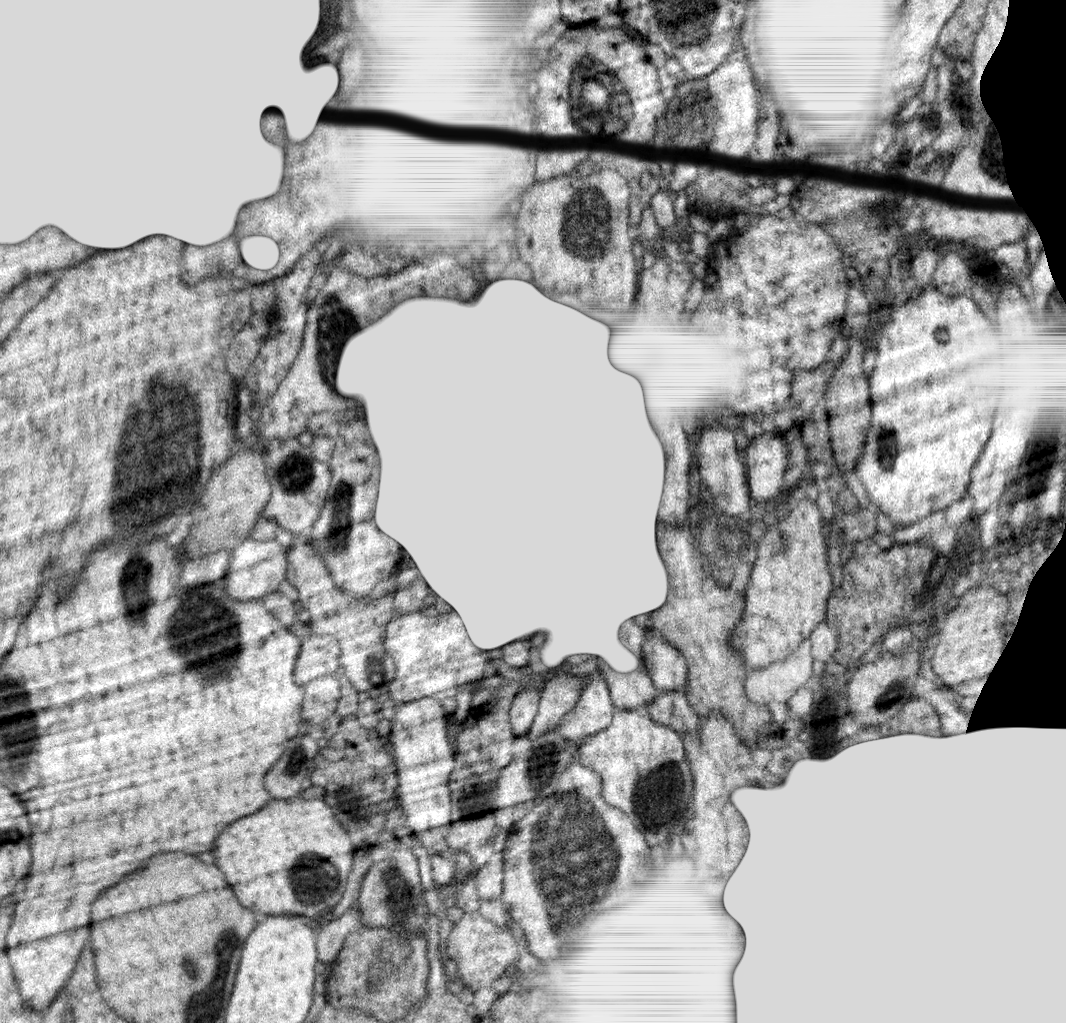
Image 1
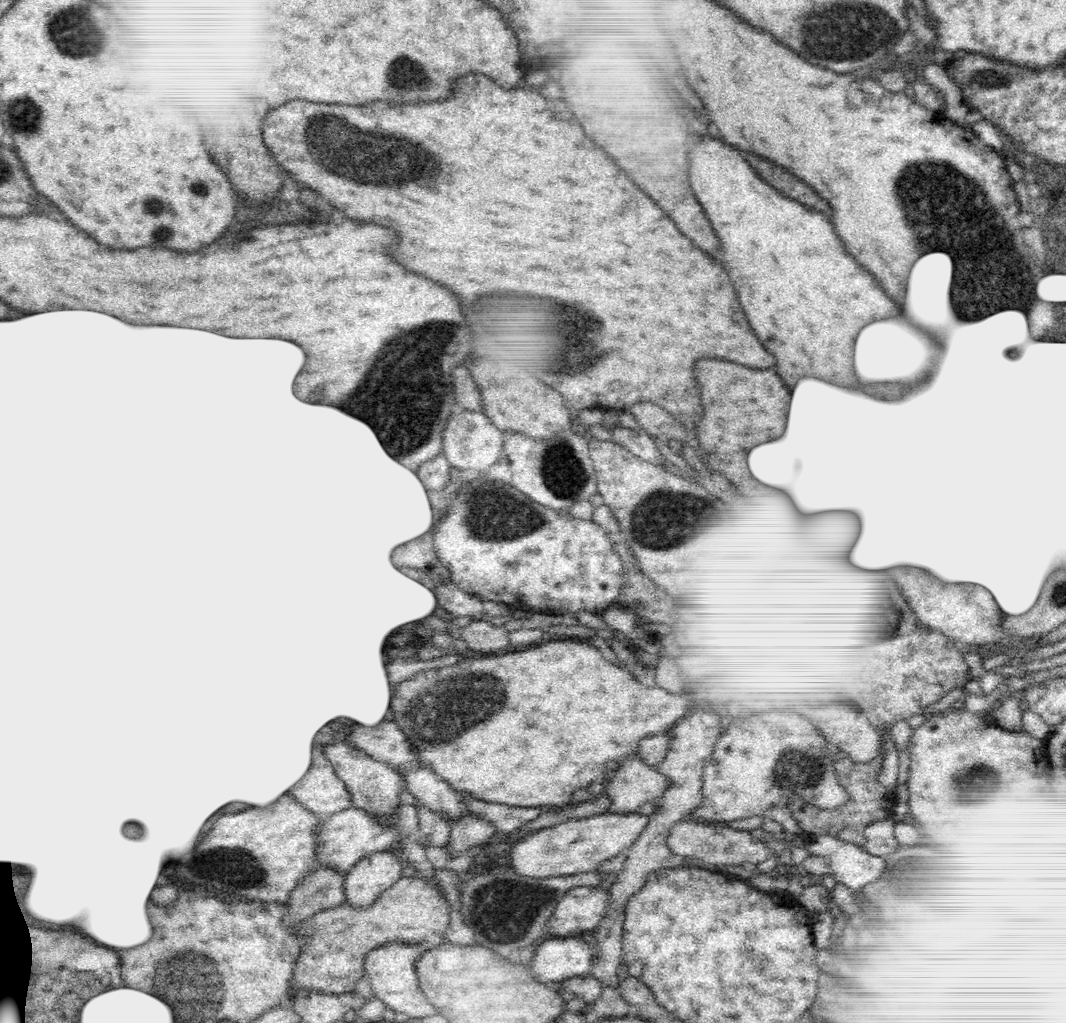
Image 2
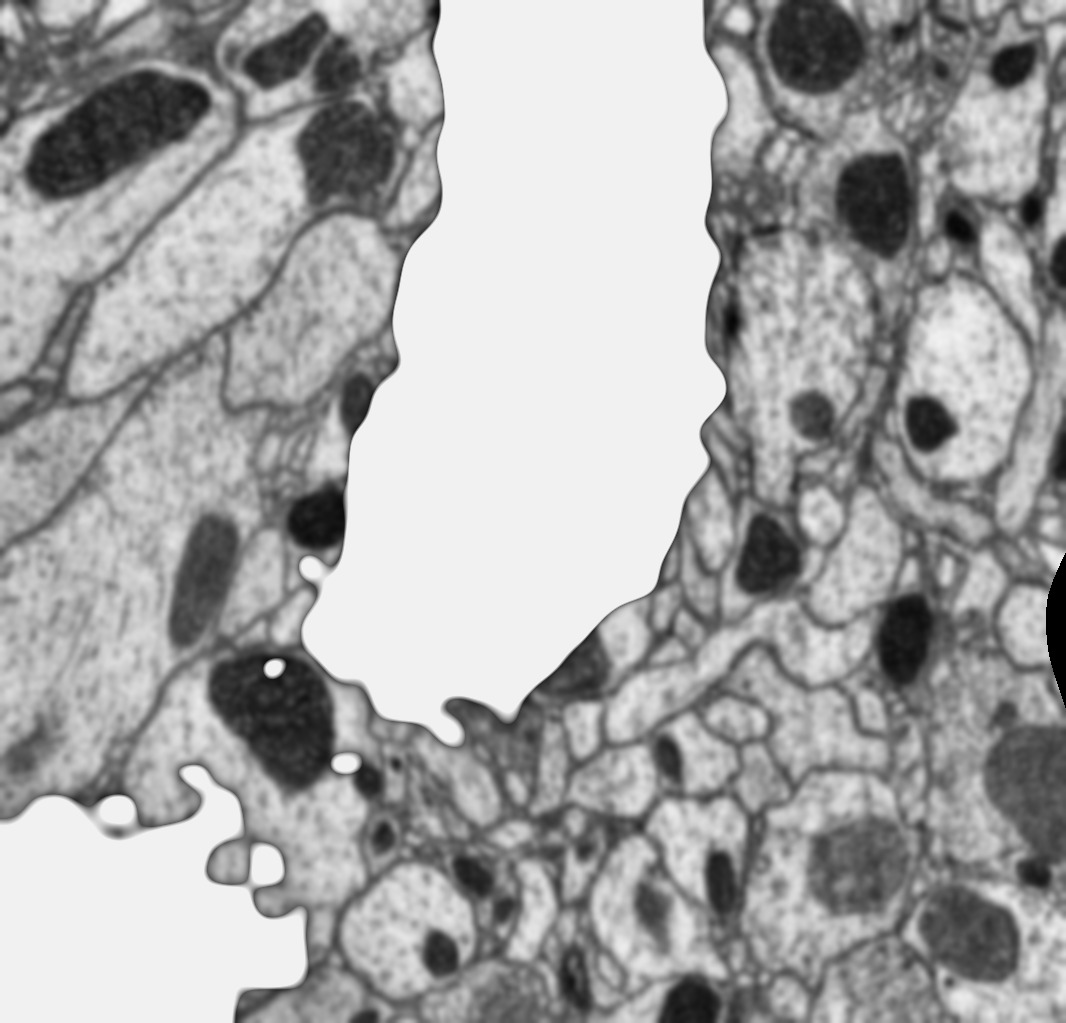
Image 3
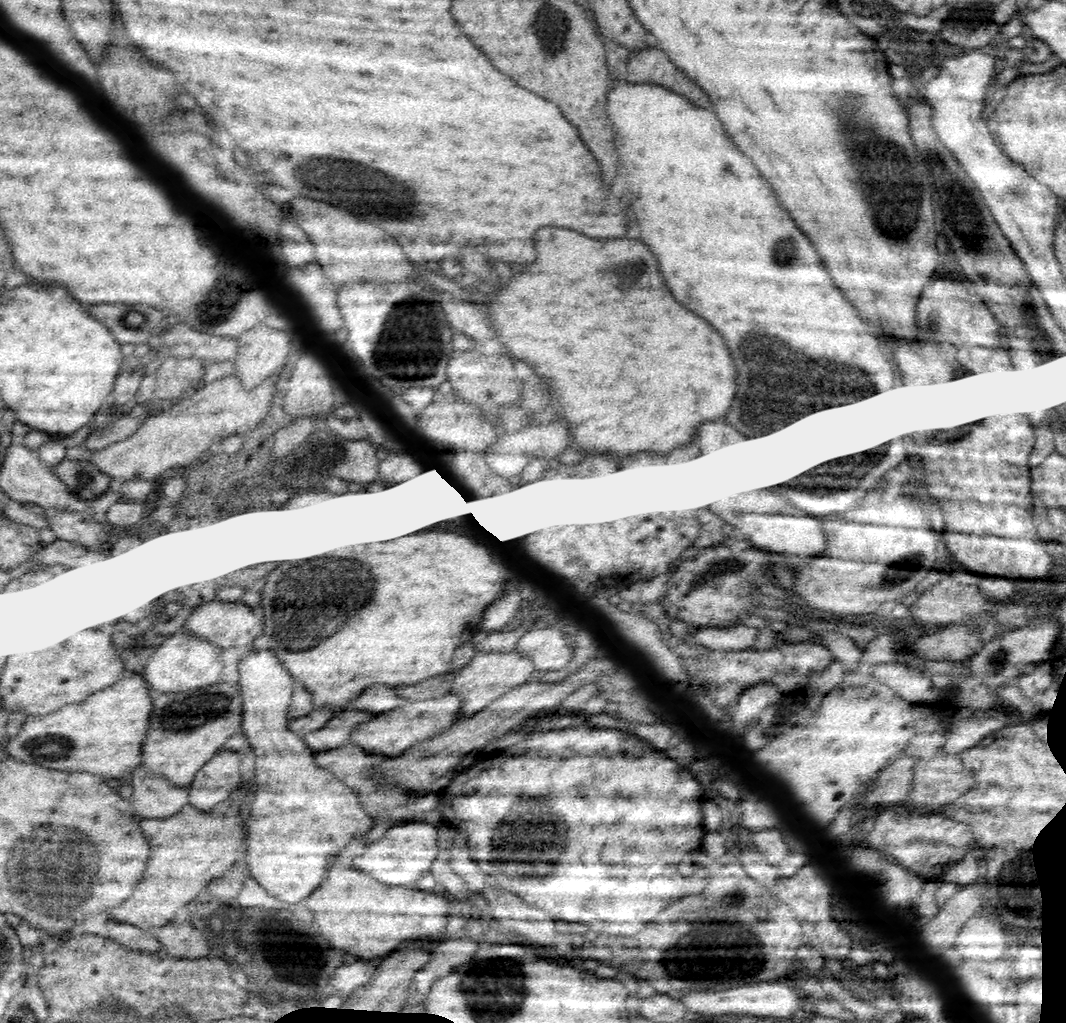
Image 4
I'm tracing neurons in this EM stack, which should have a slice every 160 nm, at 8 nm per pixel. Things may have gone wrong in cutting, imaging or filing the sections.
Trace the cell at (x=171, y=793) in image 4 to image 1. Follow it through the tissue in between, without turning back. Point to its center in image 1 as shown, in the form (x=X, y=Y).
(x=671, y=709)

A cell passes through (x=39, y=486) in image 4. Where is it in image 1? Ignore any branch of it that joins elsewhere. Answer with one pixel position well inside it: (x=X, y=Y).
(x=425, y=763)

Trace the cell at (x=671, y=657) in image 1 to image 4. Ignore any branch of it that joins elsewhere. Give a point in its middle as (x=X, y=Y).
(x=219, y=780)

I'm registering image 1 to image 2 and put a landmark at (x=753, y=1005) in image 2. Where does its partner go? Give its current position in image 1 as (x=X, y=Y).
(x=821, y=280)

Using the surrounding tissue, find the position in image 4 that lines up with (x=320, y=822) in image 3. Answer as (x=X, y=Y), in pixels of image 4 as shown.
(x=176, y=257)

